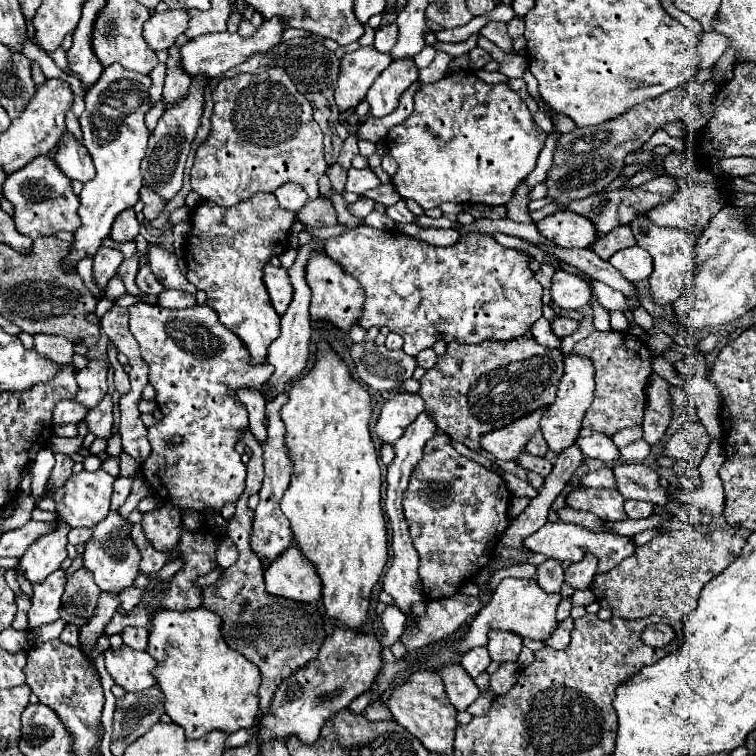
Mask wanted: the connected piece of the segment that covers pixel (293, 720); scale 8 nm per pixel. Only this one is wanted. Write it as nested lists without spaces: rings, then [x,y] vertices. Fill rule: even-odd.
[[[335,627],[331,637],[325,639],[323,649],[319,651],[317,659],[311,661],[307,667],[299,669],[295,675],[285,679],[271,705],[271,713],[265,715],[259,721],[259,739],[271,739],[271,737],[289,737],[297,735],[303,743],[311,745],[317,741],[319,731],[323,723],[333,717],[337,711],[345,709],[355,697],[365,693],[371,683],[375,681],[379,669],[381,669],[381,643],[373,633],[361,633],[347,627]],[[335,689],[341,689],[339,695],[335,695],[331,701],[321,703],[323,695],[331,695]]]

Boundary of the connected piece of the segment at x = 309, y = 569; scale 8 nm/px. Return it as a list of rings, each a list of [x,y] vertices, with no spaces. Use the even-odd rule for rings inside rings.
[[[291,545],[279,555],[279,561],[273,561],[265,571],[267,593],[287,597],[293,601],[313,603],[321,597],[323,583],[315,573],[315,565],[303,559],[297,545]]]

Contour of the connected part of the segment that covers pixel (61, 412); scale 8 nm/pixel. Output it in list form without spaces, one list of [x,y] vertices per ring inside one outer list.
[[[69,399],[69,401],[61,401],[57,403],[57,407],[53,409],[53,423],[55,425],[65,425],[65,423],[79,423],[83,421],[87,415],[87,409],[83,405],[79,405],[77,401]]]

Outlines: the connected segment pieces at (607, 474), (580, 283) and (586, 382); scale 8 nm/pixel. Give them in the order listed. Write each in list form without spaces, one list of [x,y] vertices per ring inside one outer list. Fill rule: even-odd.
[[[603,467],[599,471],[593,471],[593,473],[587,473],[583,479],[581,479],[581,485],[583,487],[605,487],[605,489],[615,489],[615,475],[609,467]]]
[[[557,269],[553,275],[551,299],[561,309],[581,309],[591,301],[591,289],[581,277]]]
[[[581,355],[565,357],[565,375],[561,377],[561,383],[557,389],[557,399],[541,419],[541,433],[543,433],[549,449],[555,455],[559,455],[563,449],[571,447],[581,431],[581,419],[593,401],[593,389],[595,389],[593,375],[595,375],[595,369],[591,367],[591,361],[587,357],[581,357]]]

